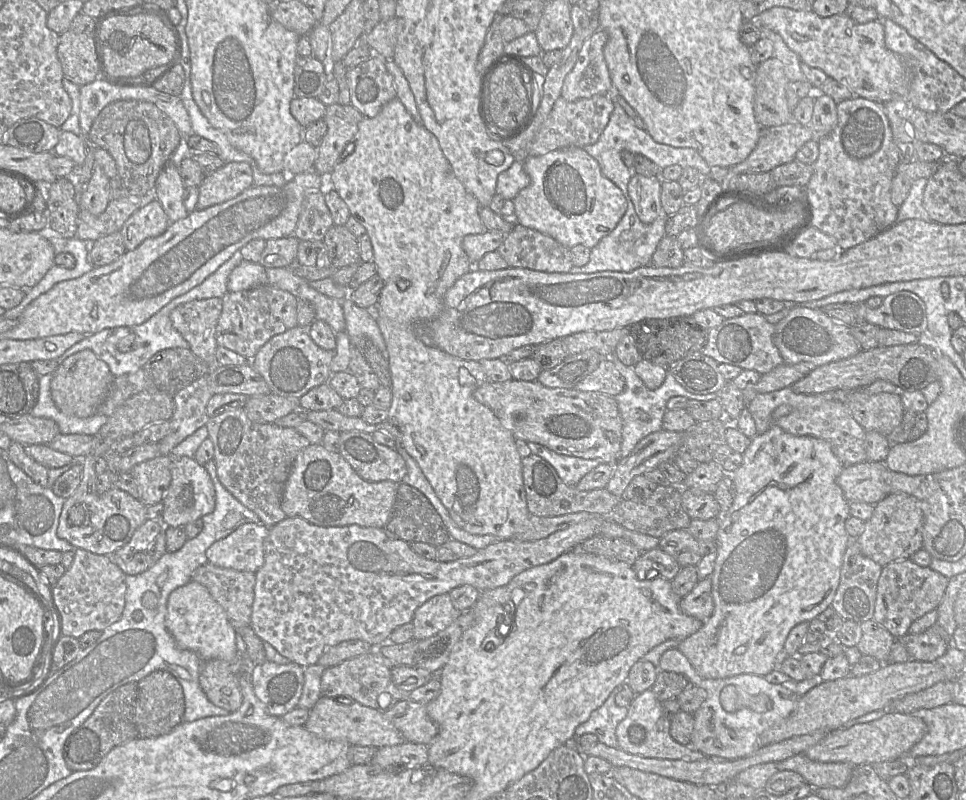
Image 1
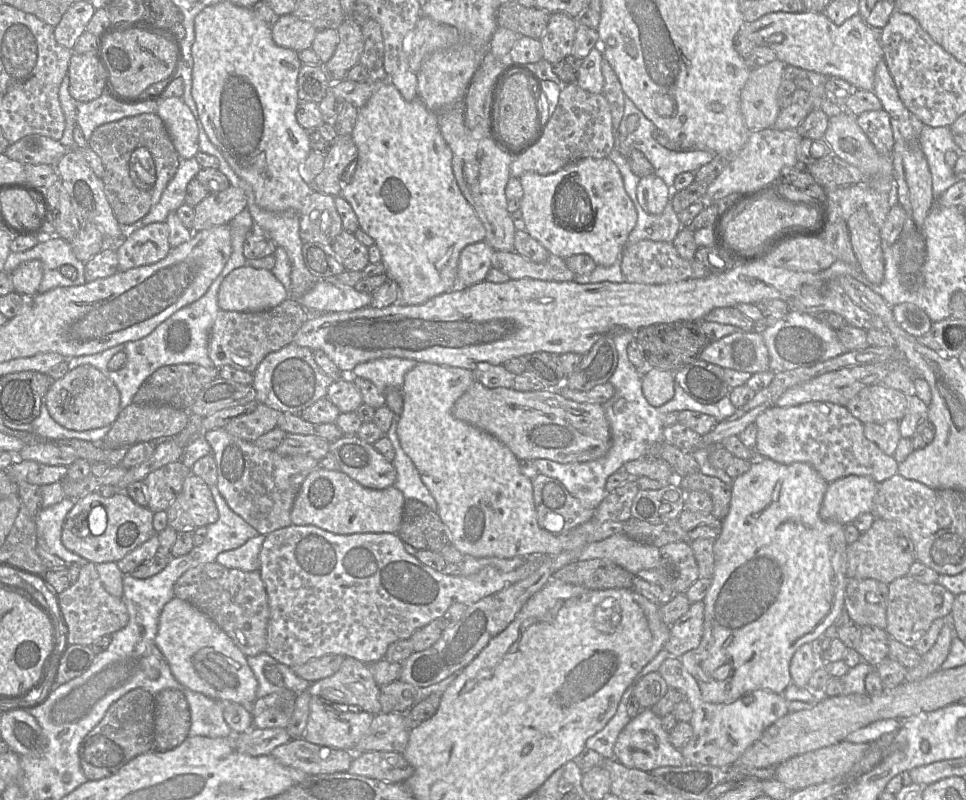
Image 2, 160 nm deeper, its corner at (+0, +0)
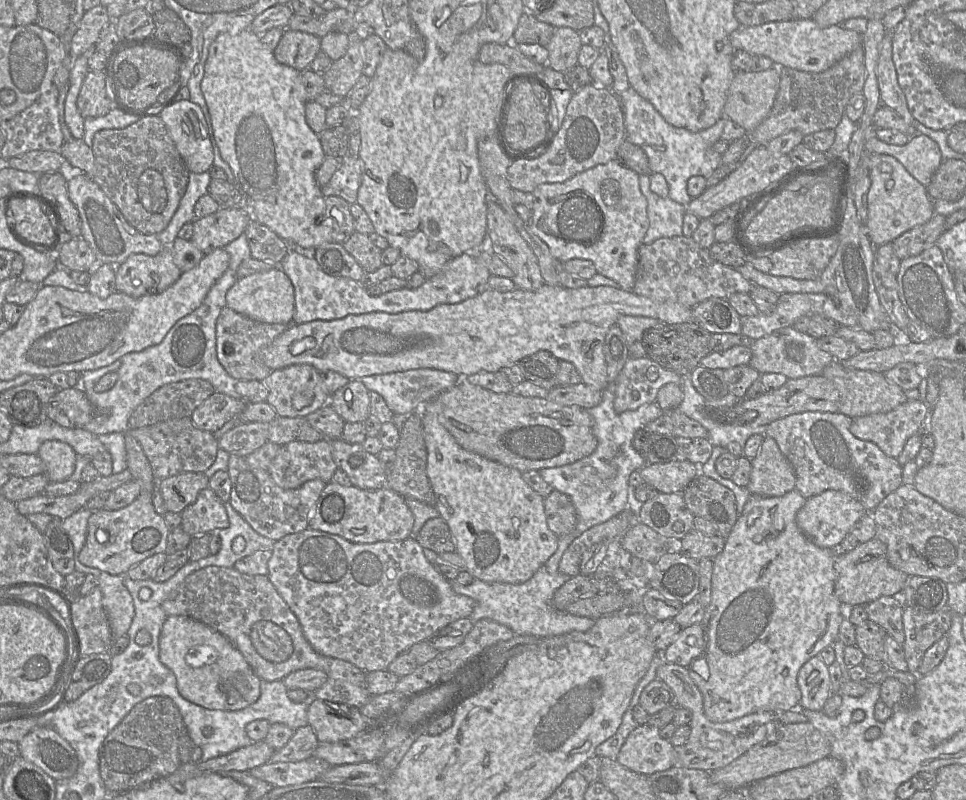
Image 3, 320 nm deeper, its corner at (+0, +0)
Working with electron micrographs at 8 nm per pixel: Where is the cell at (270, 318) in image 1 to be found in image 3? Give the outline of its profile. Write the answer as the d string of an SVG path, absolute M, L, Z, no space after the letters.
M224 307L216 323L216 352L218 361L235 380L263 381L271 369L259 360L259 352L285 332L291 324L268 324L252 320Z

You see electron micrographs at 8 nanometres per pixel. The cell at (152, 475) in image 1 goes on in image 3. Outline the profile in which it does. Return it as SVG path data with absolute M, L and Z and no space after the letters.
M183 472L158 482L158 490L169 512L181 513L187 506L193 504L199 492L209 488L209 478L204 473Z

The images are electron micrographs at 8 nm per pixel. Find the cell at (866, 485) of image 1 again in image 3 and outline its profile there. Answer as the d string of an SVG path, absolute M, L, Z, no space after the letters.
M838 490L824 492L808 498L803 507L797 512L796 523L803 535L820 548L836 552L851 528L865 515L867 510L862 504Z

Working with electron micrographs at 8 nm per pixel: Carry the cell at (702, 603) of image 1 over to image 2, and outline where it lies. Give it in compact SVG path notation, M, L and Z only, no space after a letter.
M703 601L692 603L688 611L670 627L670 636L664 647L680 658L699 646L704 633L705 606Z

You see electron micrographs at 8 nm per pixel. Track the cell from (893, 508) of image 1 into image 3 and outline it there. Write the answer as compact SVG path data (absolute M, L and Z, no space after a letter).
M874 537L867 542L859 543L849 552L834 553L834 591L846 610L854 606L866 605L882 596L900 596L910 576L894 568L888 562L886 552L886 545Z

